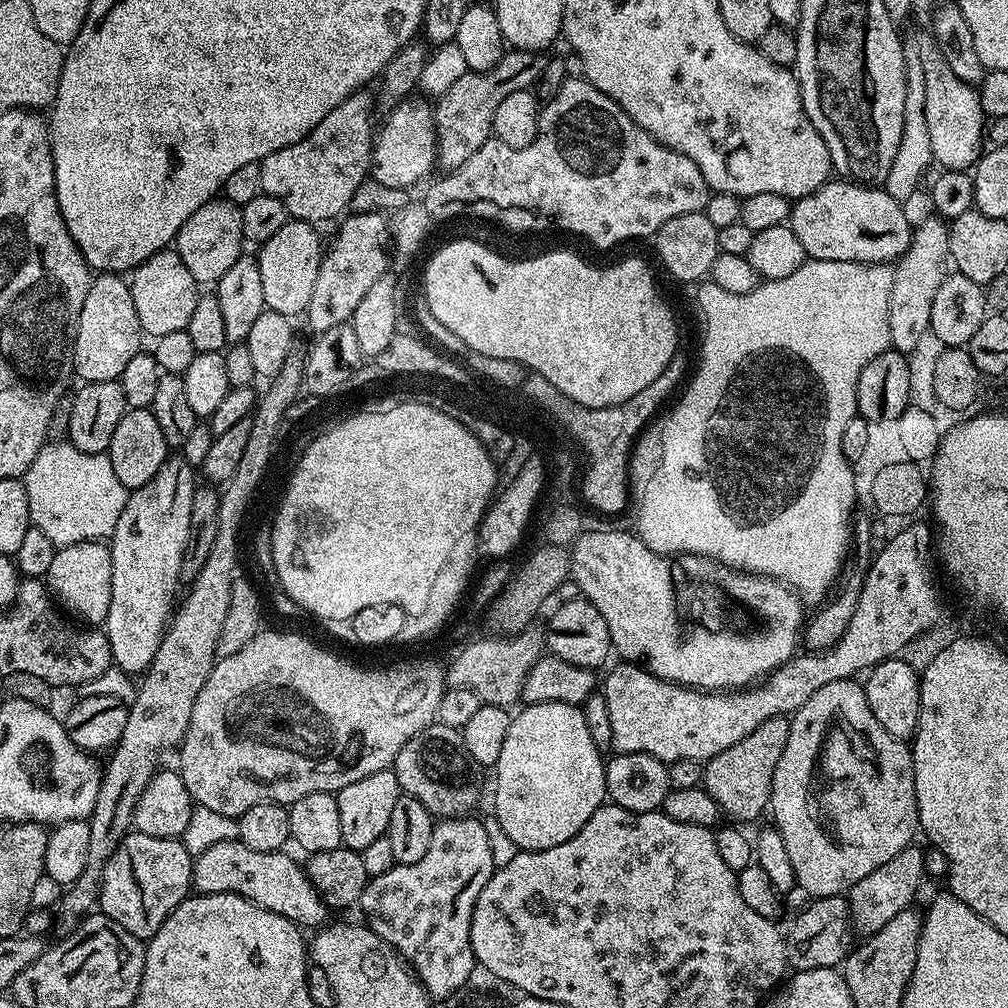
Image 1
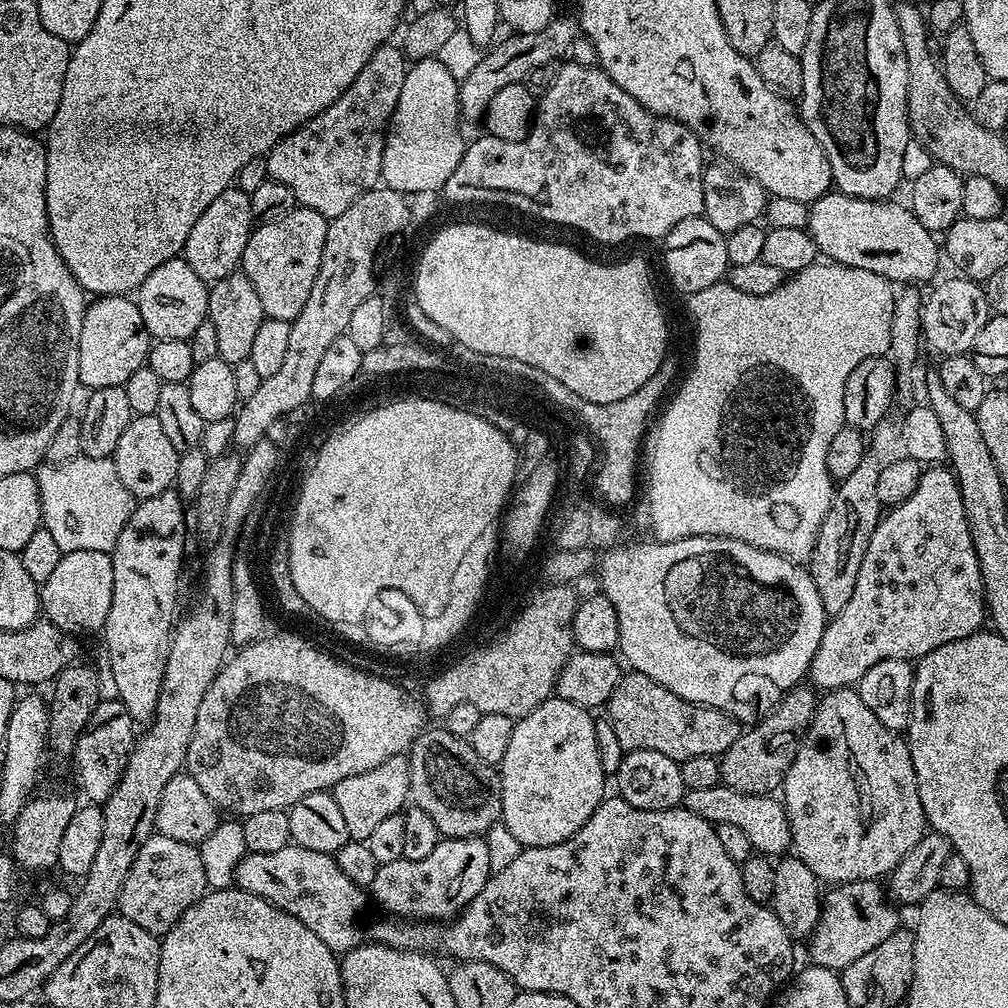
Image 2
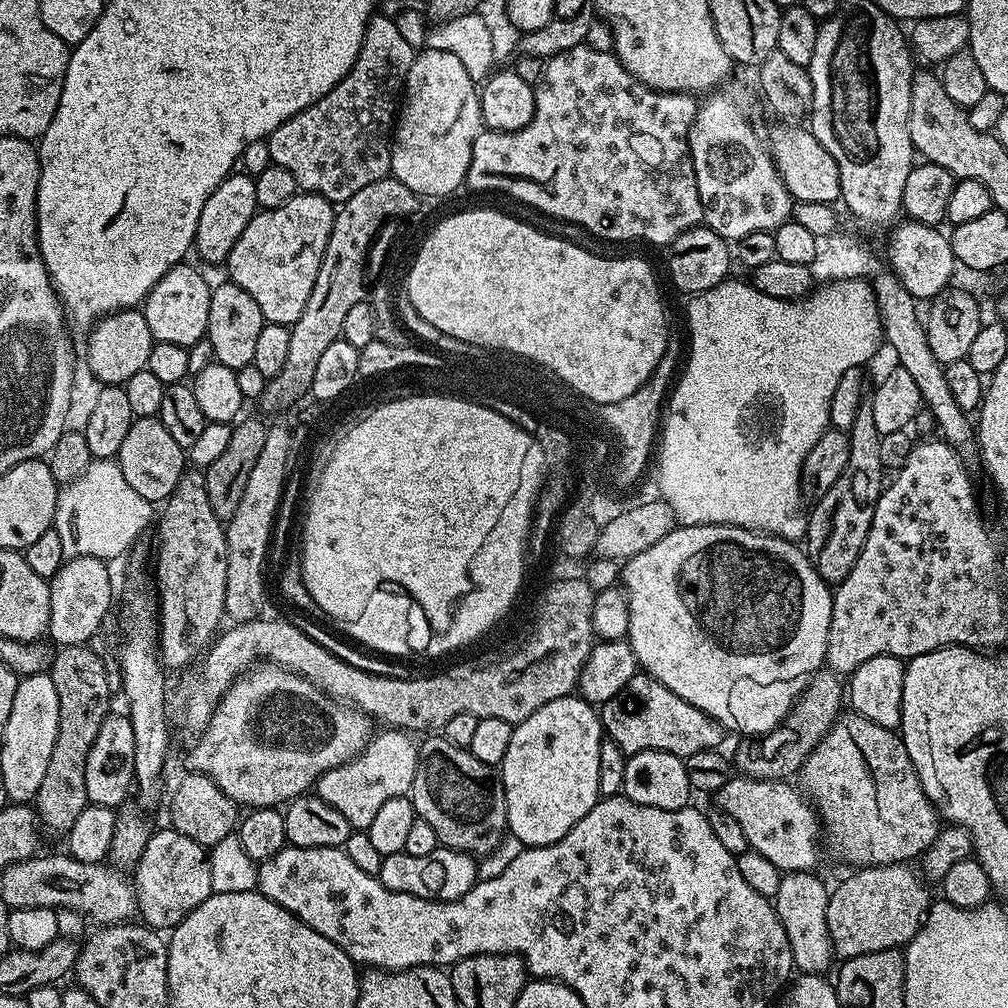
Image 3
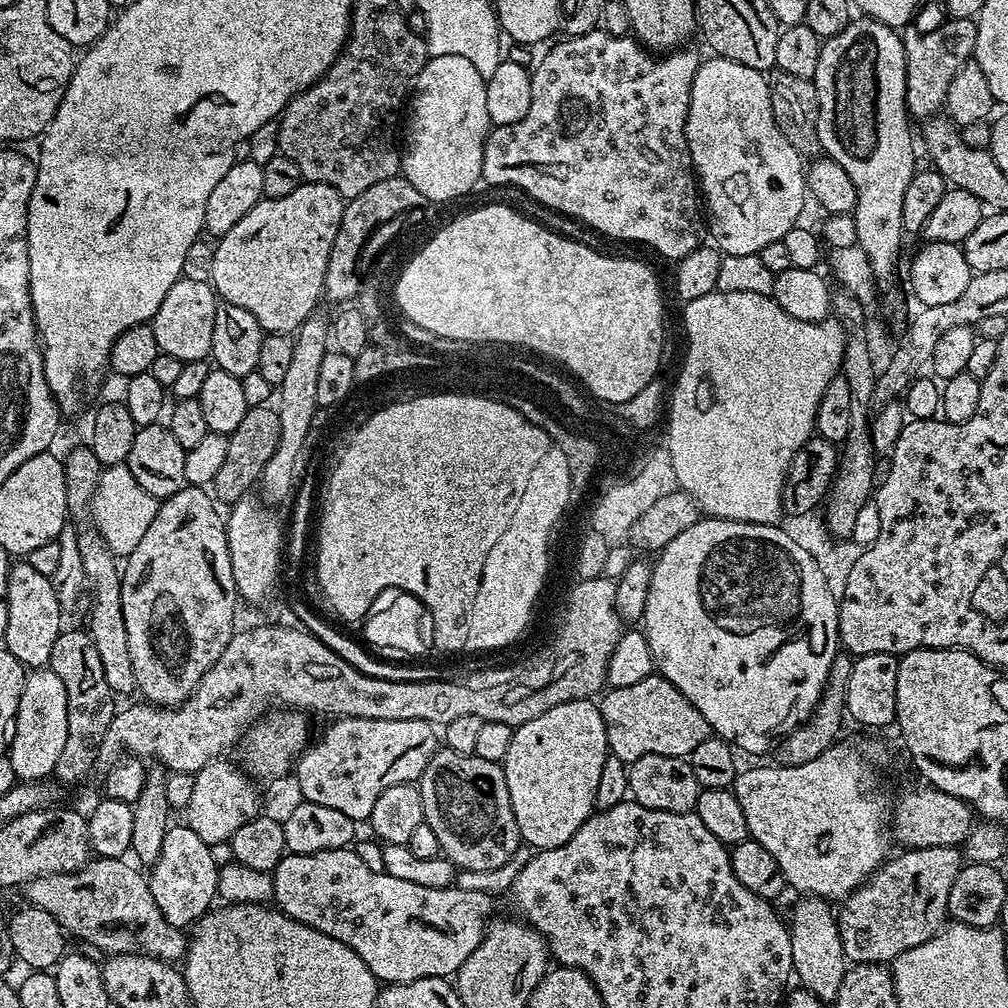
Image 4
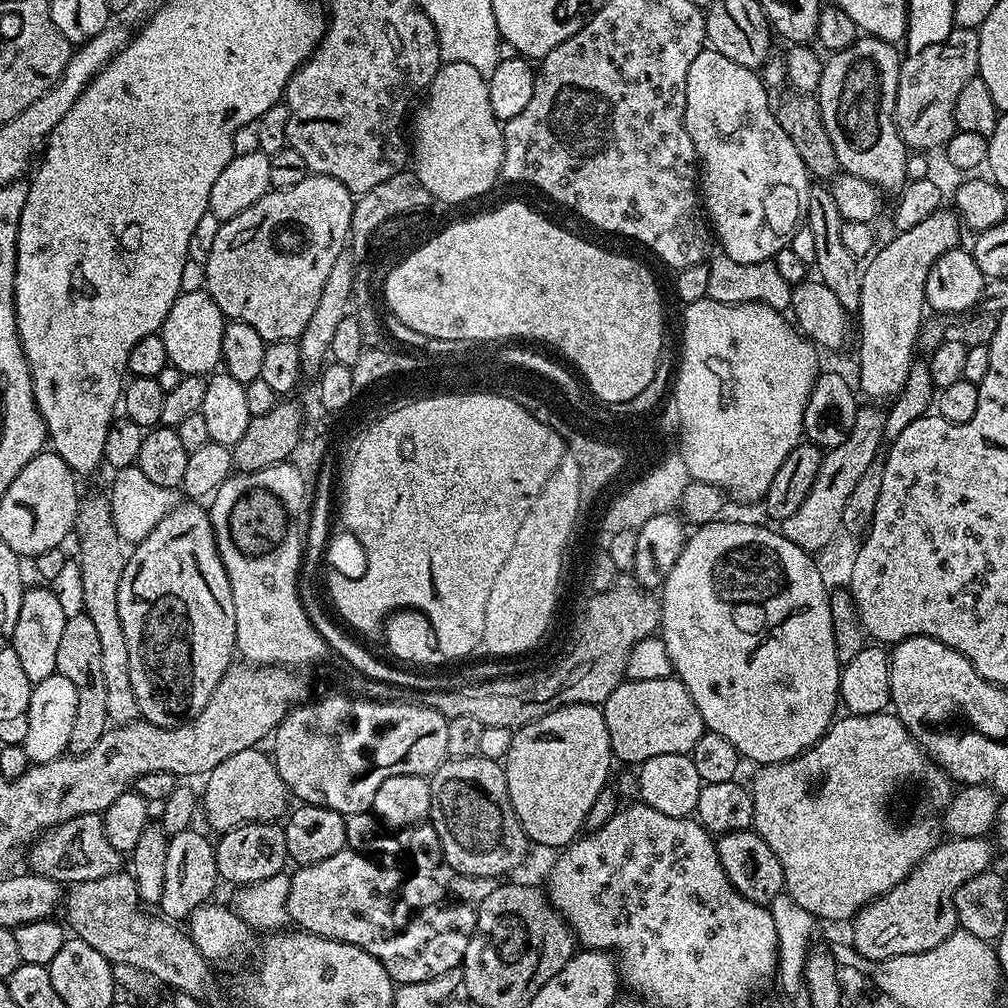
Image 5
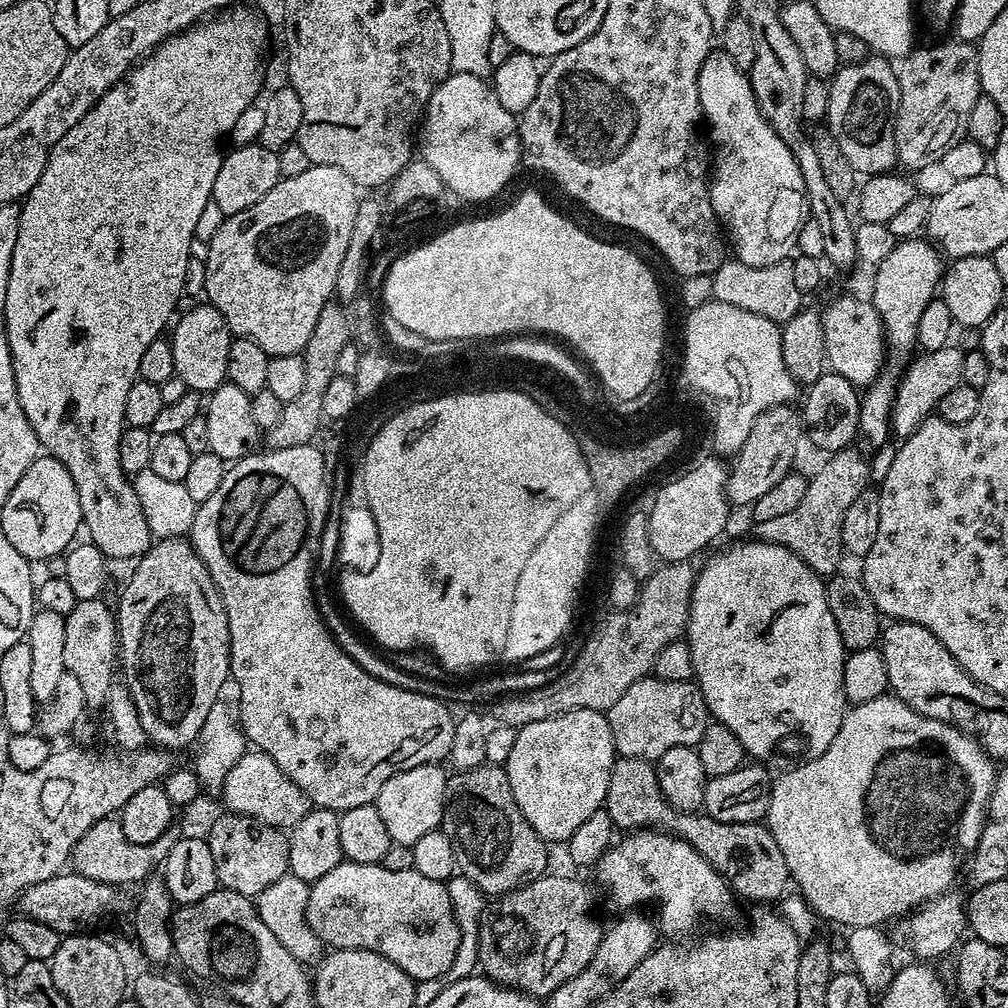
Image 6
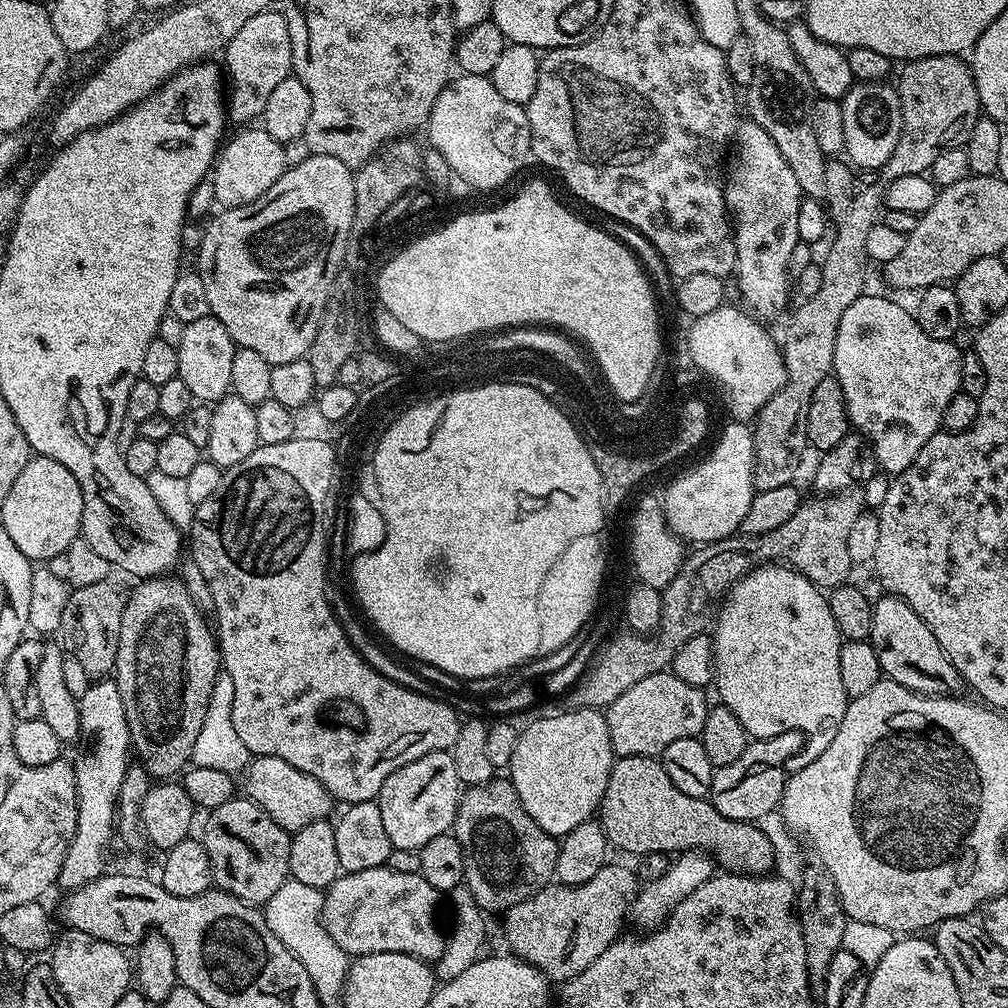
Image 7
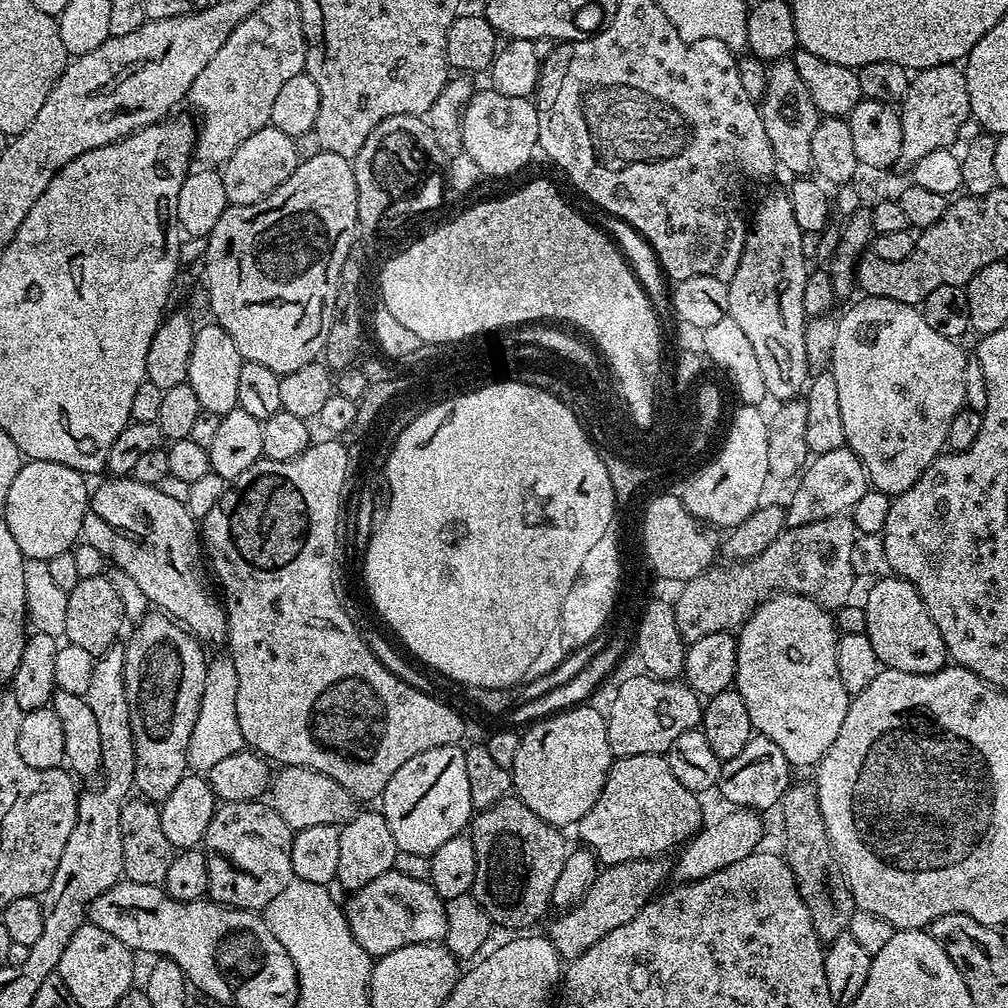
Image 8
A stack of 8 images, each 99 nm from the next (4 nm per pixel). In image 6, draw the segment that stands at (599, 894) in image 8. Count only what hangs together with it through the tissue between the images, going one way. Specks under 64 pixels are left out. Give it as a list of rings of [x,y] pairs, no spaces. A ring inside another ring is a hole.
[[[545,874],[505,896],[497,896],[485,907],[478,930],[479,971],[502,988],[515,988],[528,996],[546,998],[562,982],[577,976],[592,961],[605,929],[592,917],[592,892],[572,876]]]

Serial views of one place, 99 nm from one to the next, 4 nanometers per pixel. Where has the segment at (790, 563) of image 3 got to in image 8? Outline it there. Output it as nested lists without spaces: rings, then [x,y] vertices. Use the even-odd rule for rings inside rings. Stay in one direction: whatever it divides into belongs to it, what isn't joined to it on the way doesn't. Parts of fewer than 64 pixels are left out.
[[[787,590],[769,596],[738,629],[734,691],[746,702],[753,729],[778,742],[793,769],[819,765],[834,738],[838,738],[838,730],[842,730],[850,697],[842,678],[838,678],[837,639],[838,629],[829,609],[815,604],[809,596]]]

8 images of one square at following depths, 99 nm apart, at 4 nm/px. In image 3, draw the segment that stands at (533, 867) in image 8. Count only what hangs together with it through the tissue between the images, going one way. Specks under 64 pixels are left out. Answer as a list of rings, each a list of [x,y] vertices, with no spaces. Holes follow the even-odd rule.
[[[432,734],[428,738],[425,744],[419,745],[418,766],[410,793],[417,817],[430,822],[437,841],[443,847],[453,848],[455,852],[467,852],[473,858],[489,856],[508,832],[504,783],[500,781],[499,771],[493,765],[478,762],[478,758],[474,758],[474,754],[467,748],[450,746],[450,742],[446,742],[443,735]]]

